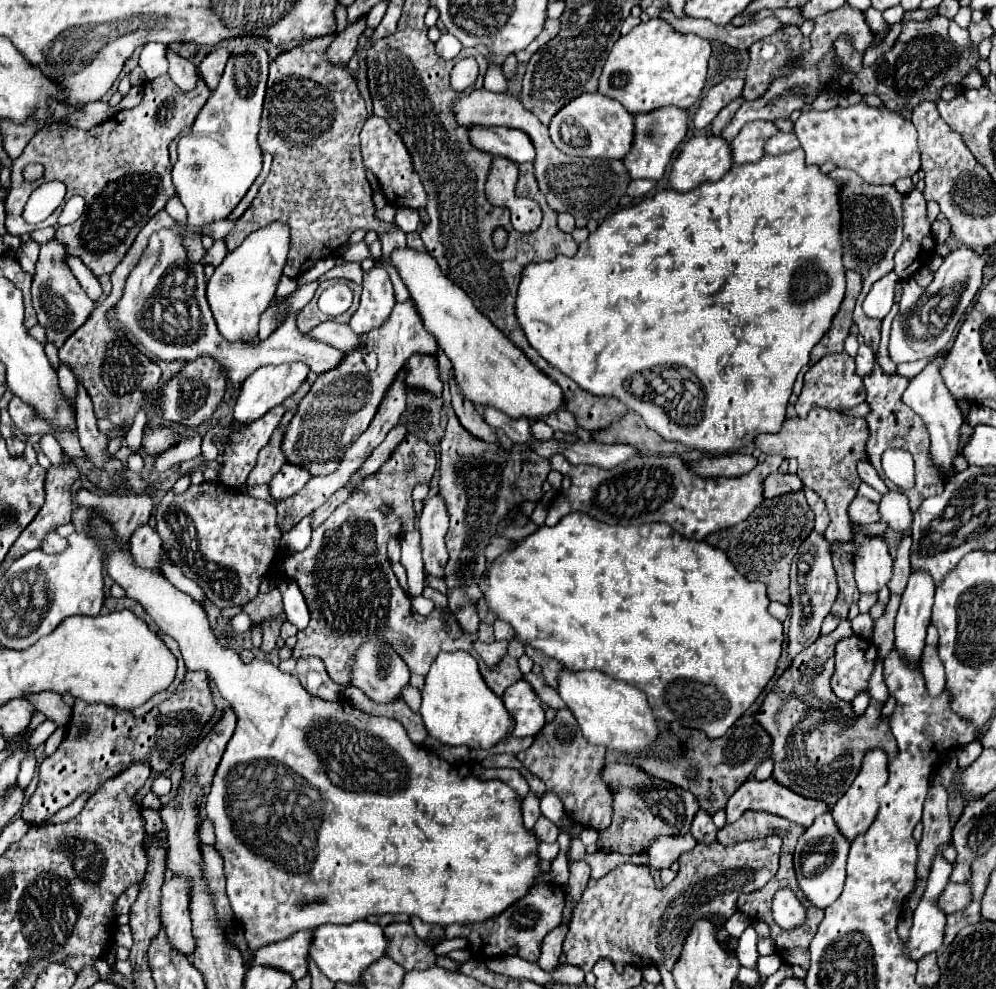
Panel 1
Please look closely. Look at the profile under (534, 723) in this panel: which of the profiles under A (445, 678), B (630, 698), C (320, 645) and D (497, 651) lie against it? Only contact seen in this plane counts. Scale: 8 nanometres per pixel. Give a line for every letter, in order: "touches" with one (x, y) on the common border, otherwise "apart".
A: touches (509, 713)
B: apart
C: touches (510, 686)
D: apart

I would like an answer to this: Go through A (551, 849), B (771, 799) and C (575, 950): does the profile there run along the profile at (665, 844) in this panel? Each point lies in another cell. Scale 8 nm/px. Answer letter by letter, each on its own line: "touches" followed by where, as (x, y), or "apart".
A: apart
B: apart
C: touches (686, 852)

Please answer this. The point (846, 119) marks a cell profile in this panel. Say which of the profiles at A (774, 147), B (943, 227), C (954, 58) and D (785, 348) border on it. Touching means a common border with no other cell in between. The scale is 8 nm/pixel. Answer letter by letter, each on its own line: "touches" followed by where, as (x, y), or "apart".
A: touches (796, 138)
B: apart
C: touches (890, 108)
D: touches (805, 161)

